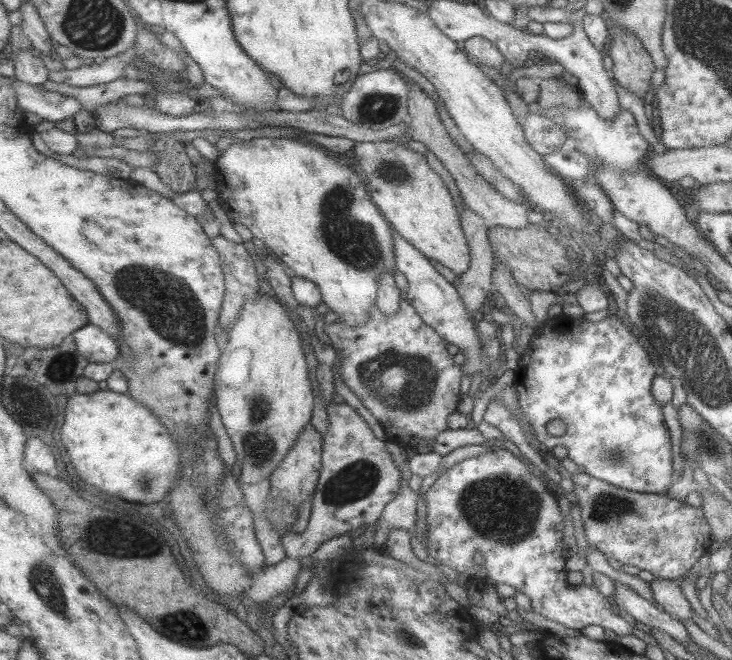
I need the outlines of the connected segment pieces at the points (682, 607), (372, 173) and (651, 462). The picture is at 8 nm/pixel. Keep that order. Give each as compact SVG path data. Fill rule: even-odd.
M655 576L654 580L650 582L650 588L654 593L654 602L662 604L666 612L684 618L684 620L691 619L692 607L676 580Z
M374 141L358 142L355 146L356 158L365 172L374 202L385 212L388 220L402 233L414 246L432 258L450 268L458 277L469 271L473 266L473 252L469 237L463 227L463 220L454 196L444 182L444 178L430 166L426 153L414 150L407 142L399 141Z
M563 313L555 318L547 319L536 330L534 339L531 341L529 348L522 355L520 367L516 370L517 378L514 384L518 387L520 400L529 423L531 423L537 431L538 445L546 451L551 451L557 446L561 446L568 450L568 458L577 464L581 471L606 481L608 484L614 484L618 488L626 488L634 492L658 493L661 495L668 494L668 489L675 481L672 479L674 470L672 469L672 448L671 435L662 414L662 406L654 399L654 395L650 393L652 381L656 377L655 358L649 347L640 340L640 338L632 331L627 324L623 314L617 314L604 318L601 322L586 322L583 317L574 318L565 316ZM560 418L566 425L566 433L556 438L547 432L547 423L551 419Z

